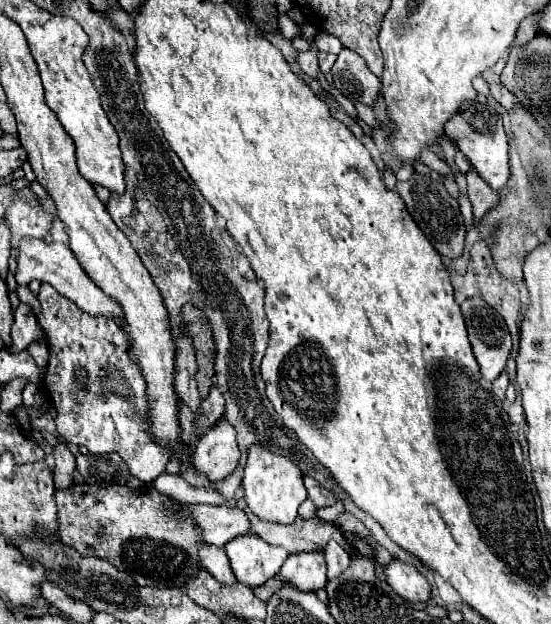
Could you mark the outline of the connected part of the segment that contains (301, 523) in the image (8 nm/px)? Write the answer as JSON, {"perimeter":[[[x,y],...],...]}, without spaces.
{"perimeter":[[[244,500],[236,502],[238,508],[244,510],[244,514],[248,514],[250,520],[250,532],[256,534],[258,538],[262,538],[264,542],[272,544],[272,546],[282,546],[286,548],[288,554],[298,554],[298,552],[312,552],[312,550],[324,550],[326,542],[330,538],[334,538],[336,542],[344,544],[344,548],[348,548],[350,556],[356,552],[344,538],[344,534],[334,526],[334,524],[326,524],[320,518],[298,518],[294,520],[288,528],[280,526],[280,524],[264,524],[262,520],[256,520],[256,516],[252,516],[250,512],[246,512],[246,504]]]}

